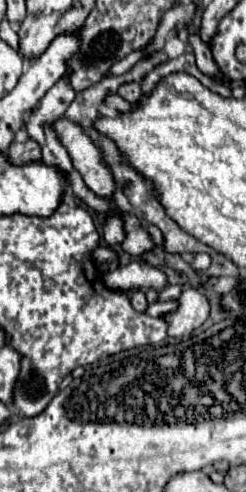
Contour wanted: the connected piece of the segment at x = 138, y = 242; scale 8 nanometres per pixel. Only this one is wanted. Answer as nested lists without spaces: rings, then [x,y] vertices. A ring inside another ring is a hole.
[[[124,215],[124,229],[126,229],[126,239],[122,243],[122,249],[128,251],[130,255],[142,255],[144,251],[154,247],[152,239],[142,229],[140,221],[134,219],[134,215]]]

